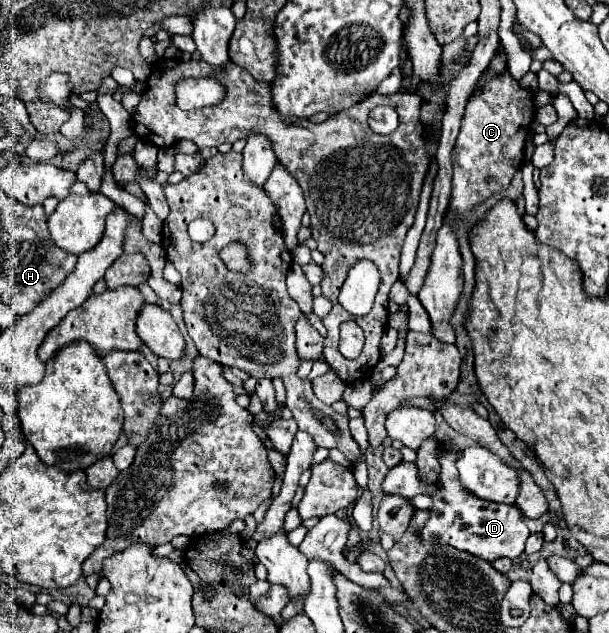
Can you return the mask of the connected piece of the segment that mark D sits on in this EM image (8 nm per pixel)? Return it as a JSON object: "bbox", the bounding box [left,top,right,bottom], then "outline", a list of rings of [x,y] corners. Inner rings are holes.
{"bbox":[421,441,529,561],"outline":[[[445,441],[445,453],[441,455],[441,475],[439,481],[443,483],[443,491],[433,495],[431,517],[421,529],[421,537],[425,543],[447,543],[457,549],[469,551],[485,561],[495,561],[499,557],[517,559],[525,551],[525,541],[529,537],[529,529],[523,523],[523,515],[517,505],[499,505],[491,501],[483,501],[467,491],[463,491],[459,483],[459,475],[455,469],[455,459],[459,457],[459,449],[455,449],[449,441]]]}

